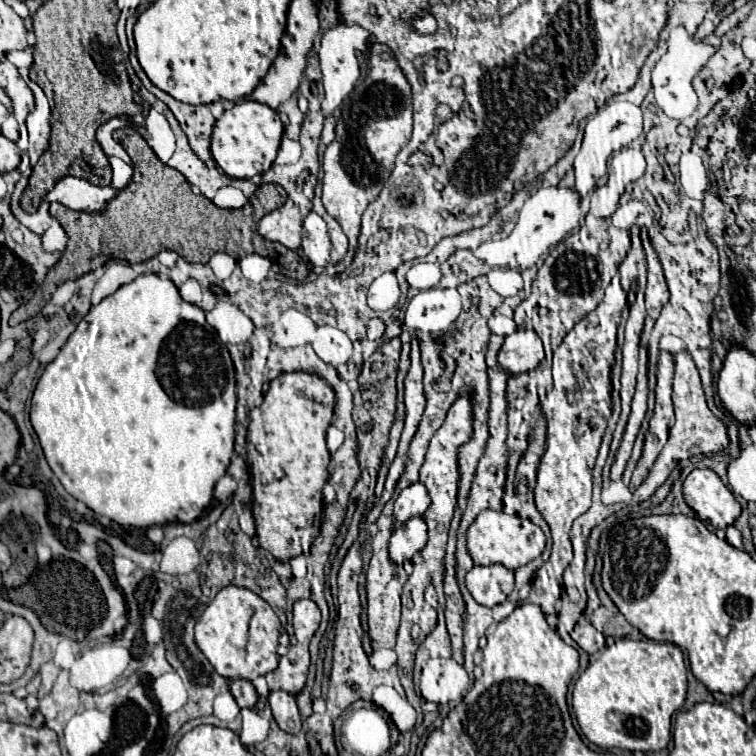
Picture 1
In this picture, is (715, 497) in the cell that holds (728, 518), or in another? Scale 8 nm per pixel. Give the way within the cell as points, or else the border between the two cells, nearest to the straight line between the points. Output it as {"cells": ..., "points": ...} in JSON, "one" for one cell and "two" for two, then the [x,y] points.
{"cells":"one","points":[[724,506]]}

